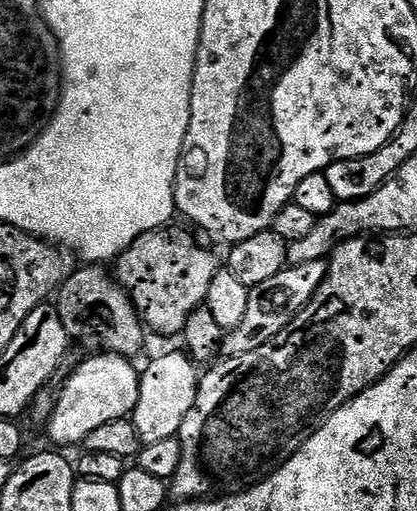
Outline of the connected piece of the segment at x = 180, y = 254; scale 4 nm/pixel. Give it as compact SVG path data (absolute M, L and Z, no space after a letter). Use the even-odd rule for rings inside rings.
M160 230L157 232L146 232L141 234L141 238L137 238L133 241L127 249L124 250L120 256L114 261L113 264L113 275L119 284L128 294L131 296L131 301L135 309L139 311L139 319L143 321L144 325L148 329L151 328L159 336L175 336L178 337L182 333L183 328L186 323L189 322L189 318L195 310L198 308L204 307L207 303L207 295L209 294L209 286L213 285L214 276L221 271L221 260L214 256L209 249L206 248L203 244L198 244L193 237L190 236L187 232L171 232L172 230Z

